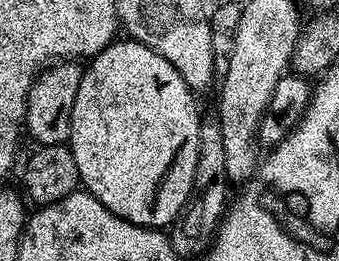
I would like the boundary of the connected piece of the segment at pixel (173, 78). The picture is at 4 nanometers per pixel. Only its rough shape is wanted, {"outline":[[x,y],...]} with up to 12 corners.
{"outline":[[165,56],[86,63],[82,189],[138,226],[192,201],[201,115]]}

